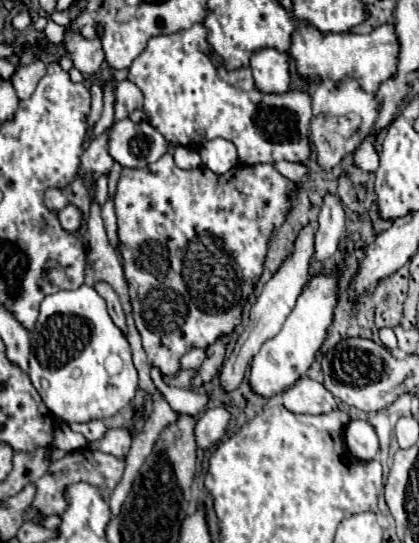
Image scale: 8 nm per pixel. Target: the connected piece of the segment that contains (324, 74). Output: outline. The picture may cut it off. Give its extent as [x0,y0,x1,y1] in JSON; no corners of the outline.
[290,24,398,92]

